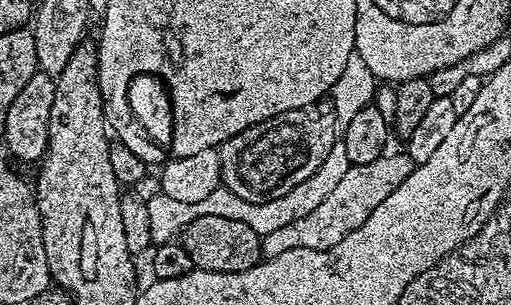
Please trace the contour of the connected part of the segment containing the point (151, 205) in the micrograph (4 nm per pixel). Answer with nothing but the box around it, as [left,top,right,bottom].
[146,142,351,245]

